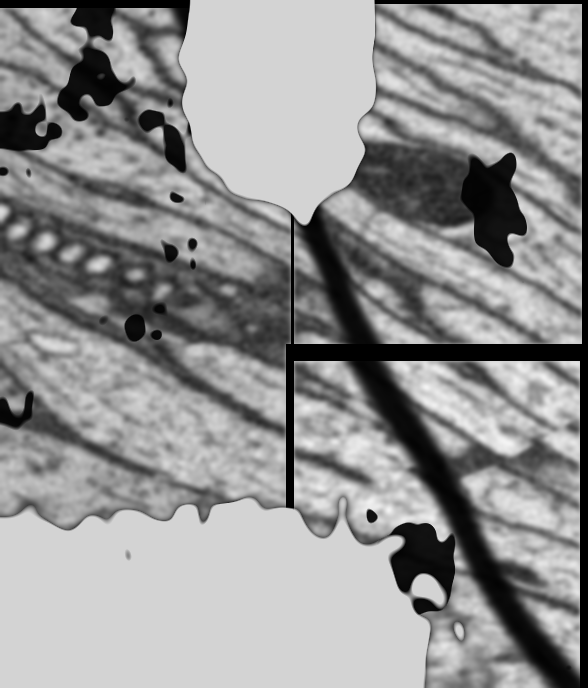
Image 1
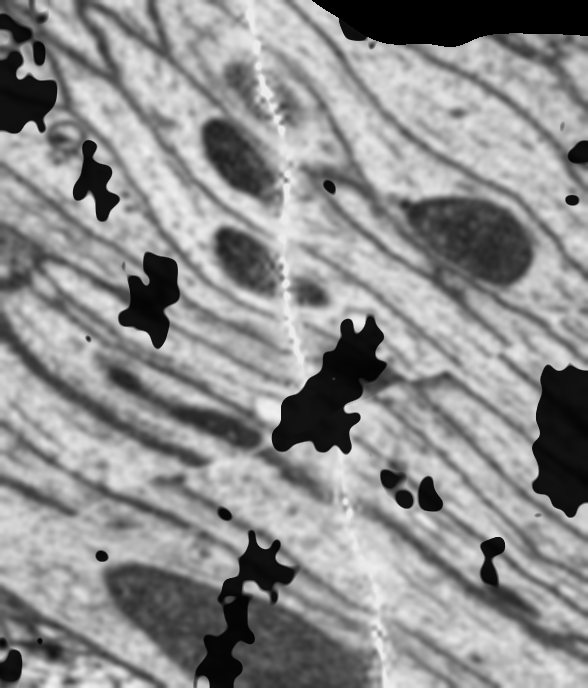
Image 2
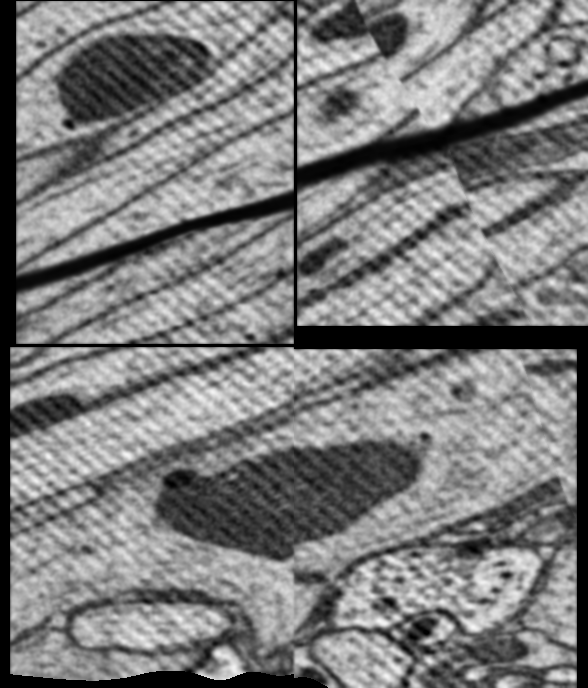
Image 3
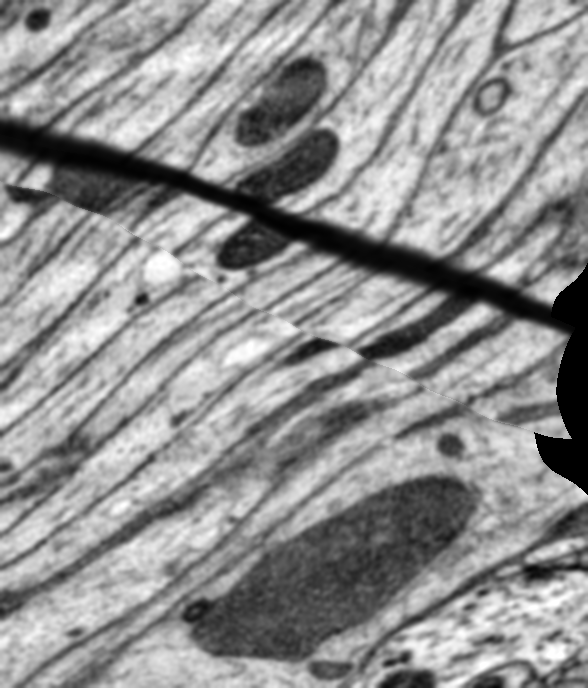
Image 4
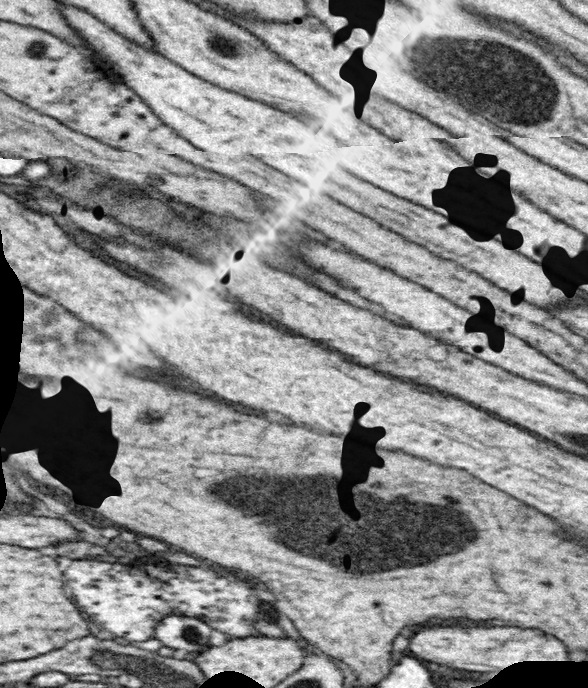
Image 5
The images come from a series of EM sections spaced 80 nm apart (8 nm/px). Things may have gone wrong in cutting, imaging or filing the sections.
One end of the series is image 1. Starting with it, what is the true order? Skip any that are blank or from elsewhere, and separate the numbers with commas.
1, 5, 3, 2, 4

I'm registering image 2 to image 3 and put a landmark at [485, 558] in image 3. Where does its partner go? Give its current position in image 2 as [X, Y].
[48, 664]

